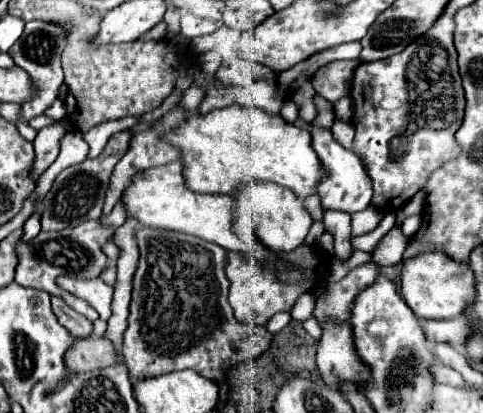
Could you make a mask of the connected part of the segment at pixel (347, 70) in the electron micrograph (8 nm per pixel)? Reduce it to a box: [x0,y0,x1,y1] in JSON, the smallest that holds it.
[312,59,360,105]

